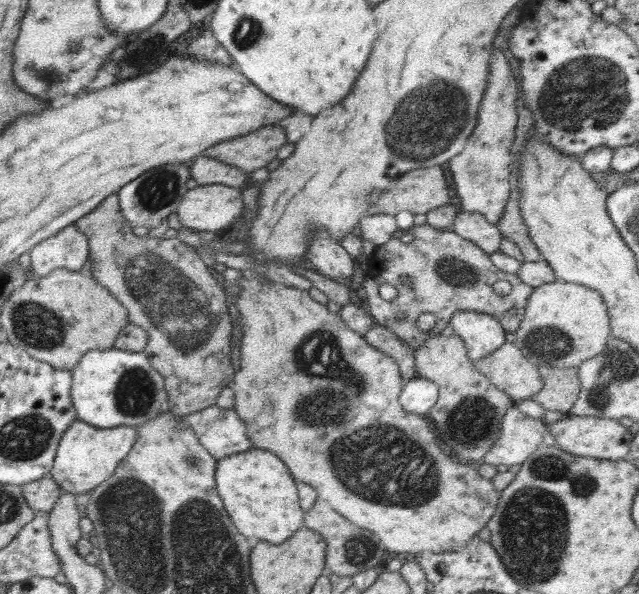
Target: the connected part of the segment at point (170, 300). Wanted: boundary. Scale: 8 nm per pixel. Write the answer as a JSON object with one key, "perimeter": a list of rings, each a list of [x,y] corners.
{"perimeter":[[[117,193],[106,197],[91,213],[78,219],[74,226],[88,239],[90,259],[93,261],[89,264],[88,274],[125,306],[130,324],[137,325],[147,332],[149,341],[142,353],[164,376],[165,390],[169,394],[169,412],[179,417],[215,405],[219,391],[223,391],[223,387],[227,387],[235,375],[235,369],[229,361],[233,317],[229,317],[225,291],[207,270],[201,255],[179,238],[166,239],[133,234],[133,227],[121,213]]]}

